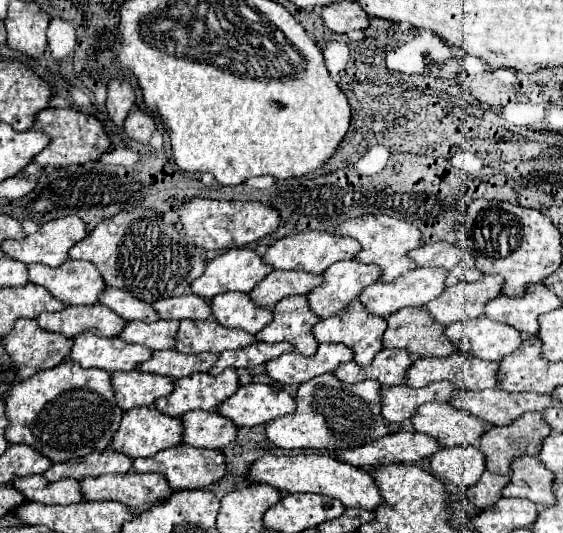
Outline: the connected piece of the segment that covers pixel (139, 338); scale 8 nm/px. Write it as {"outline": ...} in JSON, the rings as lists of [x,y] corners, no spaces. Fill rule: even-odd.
{"outline":[[[156,320],[150,324],[126,322],[118,338],[130,344],[142,344],[152,350],[166,350],[172,348],[172,340],[176,336],[176,324],[178,322],[168,322],[168,320]]]}

